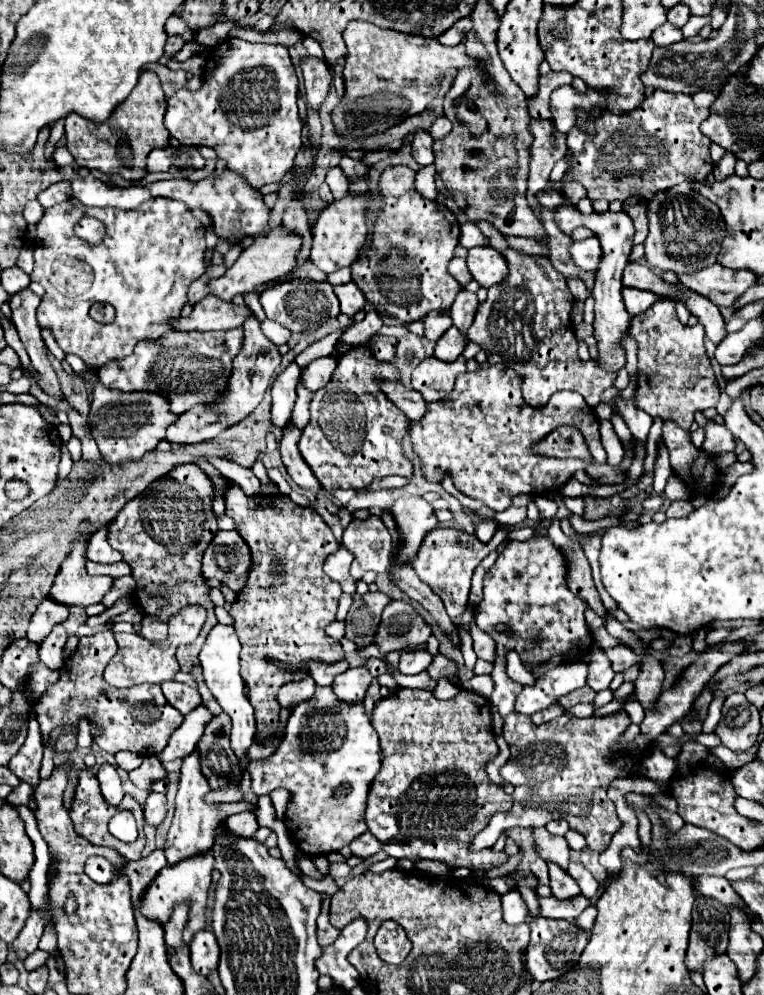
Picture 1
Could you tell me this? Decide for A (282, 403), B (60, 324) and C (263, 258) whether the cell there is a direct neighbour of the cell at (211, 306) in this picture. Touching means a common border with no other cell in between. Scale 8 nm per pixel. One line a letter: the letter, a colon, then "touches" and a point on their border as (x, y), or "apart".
A: apart
B: touches (170, 320)
C: touches (220, 298)

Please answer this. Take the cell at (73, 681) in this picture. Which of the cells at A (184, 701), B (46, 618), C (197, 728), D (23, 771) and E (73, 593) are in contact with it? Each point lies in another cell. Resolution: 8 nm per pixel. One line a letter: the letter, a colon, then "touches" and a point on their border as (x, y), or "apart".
A: touches (169, 703)
B: apart
C: touches (171, 735)
D: touches (38, 722)
E: apart

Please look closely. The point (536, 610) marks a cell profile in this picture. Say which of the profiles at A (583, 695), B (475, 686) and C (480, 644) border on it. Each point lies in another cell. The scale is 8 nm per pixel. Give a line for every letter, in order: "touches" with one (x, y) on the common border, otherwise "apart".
A: apart
B: touches (494, 685)
C: touches (489, 636)

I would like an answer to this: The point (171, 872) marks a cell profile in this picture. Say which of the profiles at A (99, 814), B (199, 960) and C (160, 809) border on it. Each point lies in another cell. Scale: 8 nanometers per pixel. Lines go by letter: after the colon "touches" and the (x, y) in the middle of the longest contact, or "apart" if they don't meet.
A: apart
B: touches (195, 935)
C: apart

